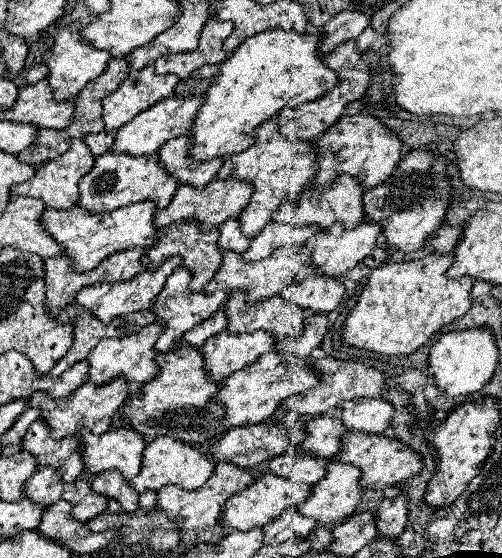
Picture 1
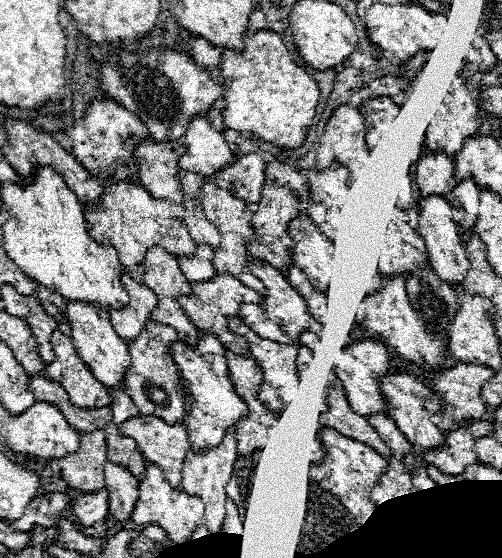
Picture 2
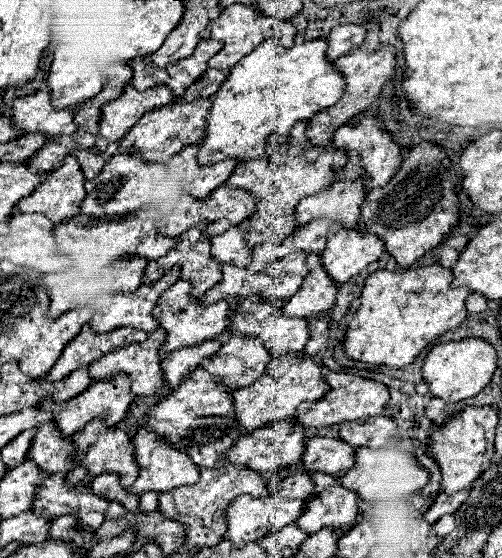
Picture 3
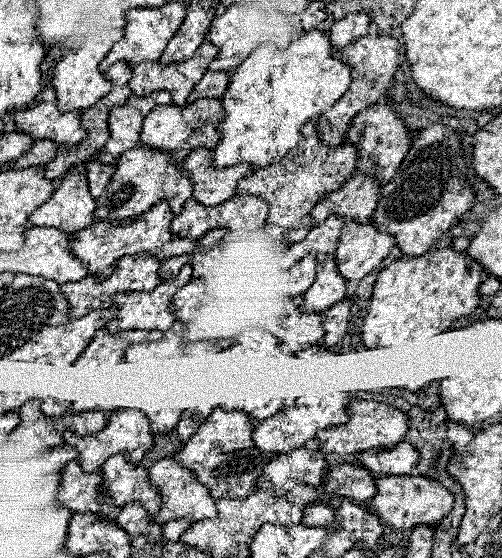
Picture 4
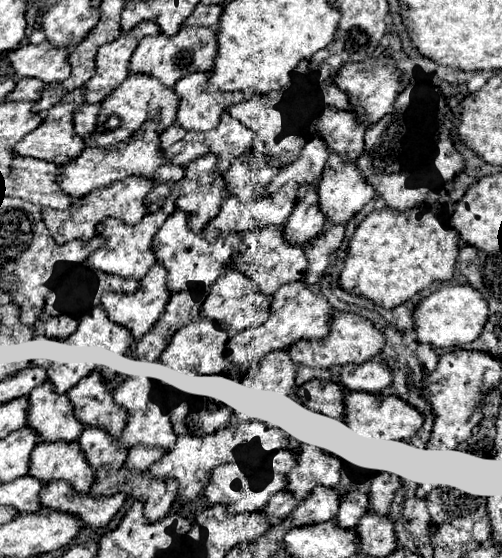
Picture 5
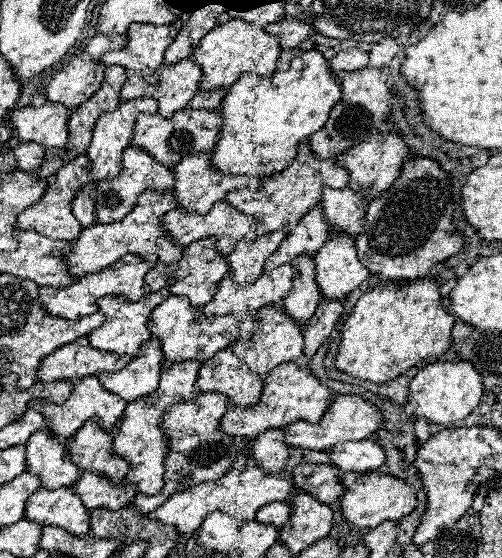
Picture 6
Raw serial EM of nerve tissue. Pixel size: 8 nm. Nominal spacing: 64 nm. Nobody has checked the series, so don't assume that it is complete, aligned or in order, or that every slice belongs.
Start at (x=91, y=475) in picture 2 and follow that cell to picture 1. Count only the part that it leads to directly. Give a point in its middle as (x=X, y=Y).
(x=36, y=104)

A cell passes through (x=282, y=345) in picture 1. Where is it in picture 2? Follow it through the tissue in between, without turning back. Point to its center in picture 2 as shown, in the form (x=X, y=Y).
(x=284, y=173)

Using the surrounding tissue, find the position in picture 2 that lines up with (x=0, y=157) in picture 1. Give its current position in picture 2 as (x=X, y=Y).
(x=145, y=510)

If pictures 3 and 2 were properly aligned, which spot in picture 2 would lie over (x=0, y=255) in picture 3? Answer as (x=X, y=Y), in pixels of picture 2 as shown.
(x=219, y=490)

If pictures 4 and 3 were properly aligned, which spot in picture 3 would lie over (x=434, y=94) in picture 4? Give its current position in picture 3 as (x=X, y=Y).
(x=435, y=101)

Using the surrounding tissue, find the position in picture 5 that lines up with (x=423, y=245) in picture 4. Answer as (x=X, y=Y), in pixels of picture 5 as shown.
(x=398, y=208)

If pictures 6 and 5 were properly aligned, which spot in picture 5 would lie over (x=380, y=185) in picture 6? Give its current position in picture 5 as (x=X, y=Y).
(x=386, y=103)

